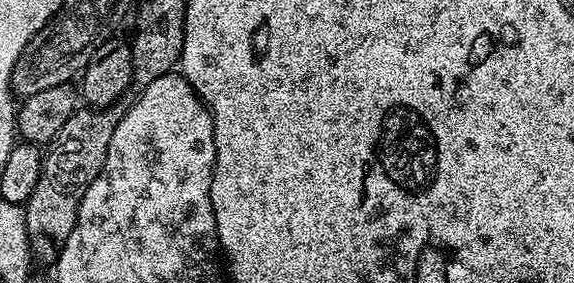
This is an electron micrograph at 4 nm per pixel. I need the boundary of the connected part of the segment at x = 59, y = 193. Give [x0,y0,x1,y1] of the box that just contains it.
[25,98,128,265]

